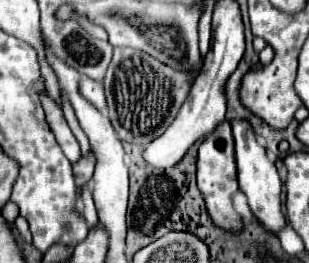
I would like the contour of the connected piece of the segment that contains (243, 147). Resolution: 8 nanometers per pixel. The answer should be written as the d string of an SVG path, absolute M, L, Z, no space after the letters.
M233 119L233 137L235 137L235 159L237 159L237 173L239 173L239 187L249 199L249 207L253 215L273 233L277 233L285 225L285 217L281 213L281 179L277 175L275 165L267 159L265 147L257 143L255 131L247 119Z

